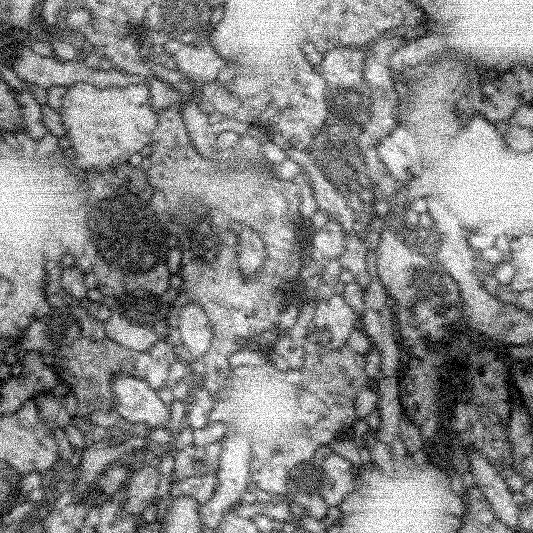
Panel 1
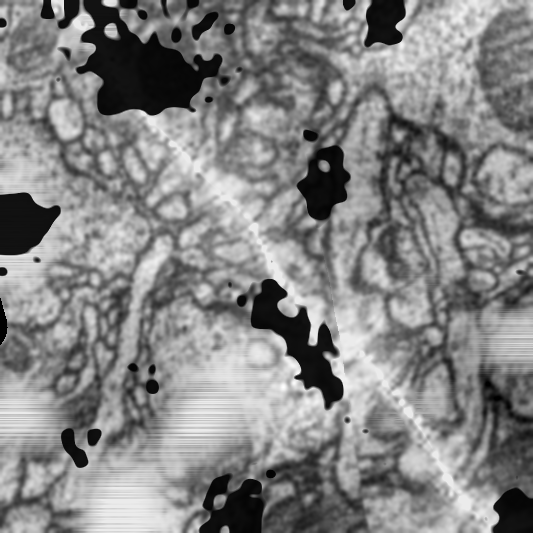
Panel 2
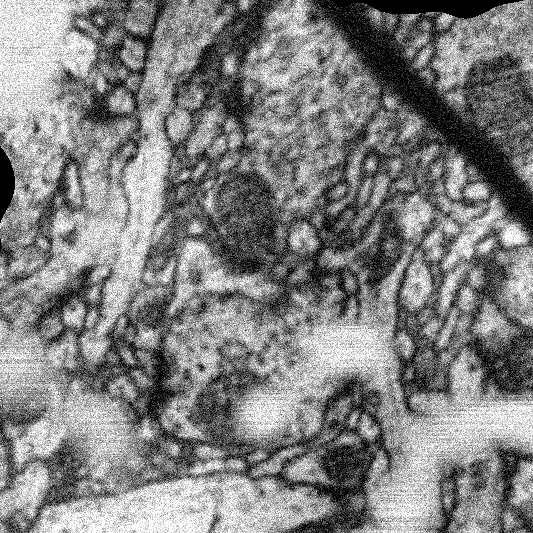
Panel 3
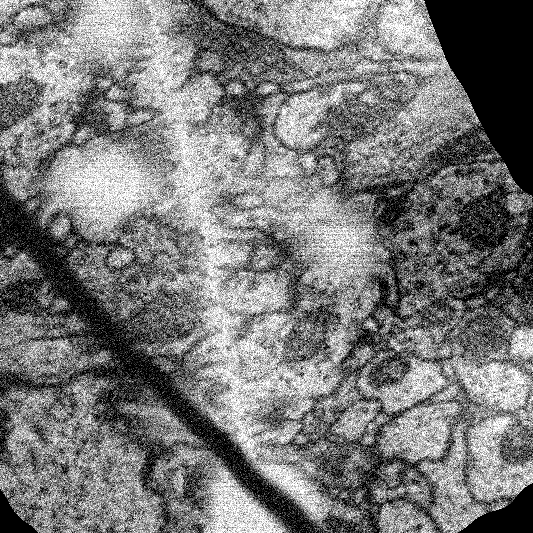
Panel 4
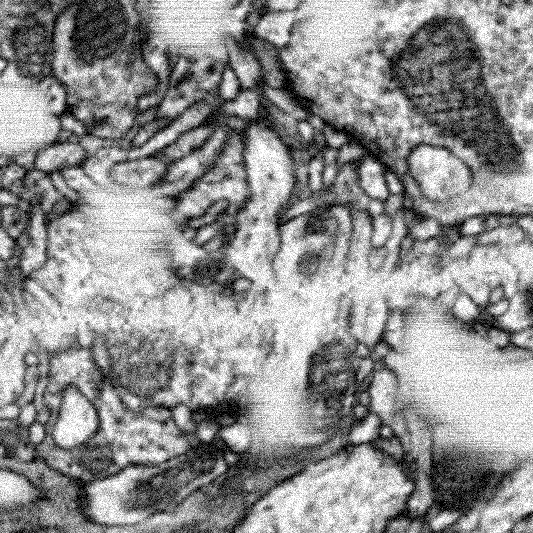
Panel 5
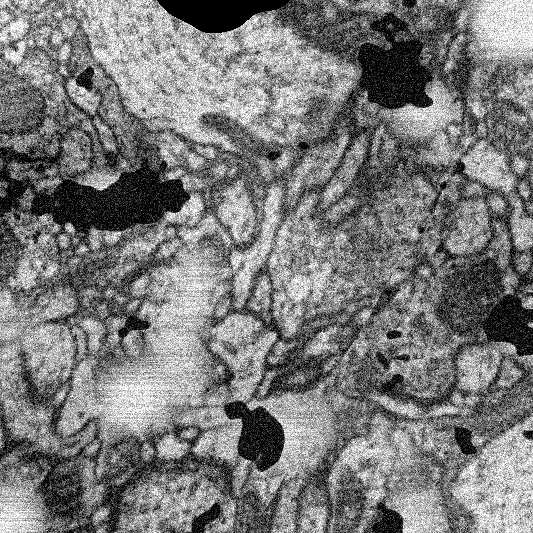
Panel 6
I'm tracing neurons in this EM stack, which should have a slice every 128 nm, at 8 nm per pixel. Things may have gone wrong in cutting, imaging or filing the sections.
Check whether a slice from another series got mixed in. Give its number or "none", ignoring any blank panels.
1

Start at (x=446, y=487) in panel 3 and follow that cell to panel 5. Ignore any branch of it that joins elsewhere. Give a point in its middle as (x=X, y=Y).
(x=368, y=430)

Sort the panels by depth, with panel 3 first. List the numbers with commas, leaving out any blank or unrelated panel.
3, 2, 5, 4, 6

